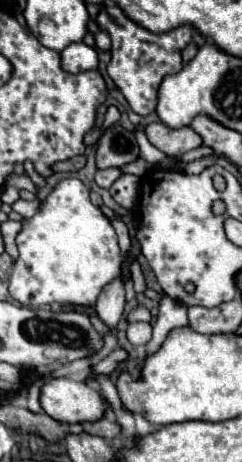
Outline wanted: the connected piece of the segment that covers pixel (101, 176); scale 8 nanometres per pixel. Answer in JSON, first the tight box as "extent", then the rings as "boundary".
{"extent":[95,167,123,189],"boundary":[[[111,167],[111,169],[101,169],[101,171],[97,171],[95,173],[95,183],[99,185],[99,187],[103,187],[103,189],[109,189],[111,185],[113,185],[113,181],[117,179],[117,177],[121,177],[123,173],[119,171],[119,169],[115,169],[115,167]]]}

